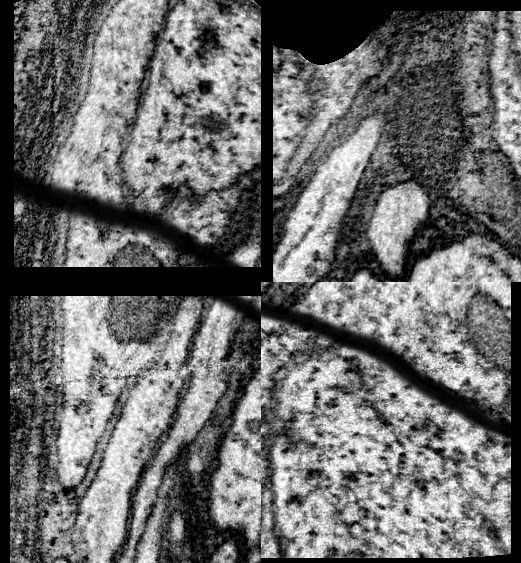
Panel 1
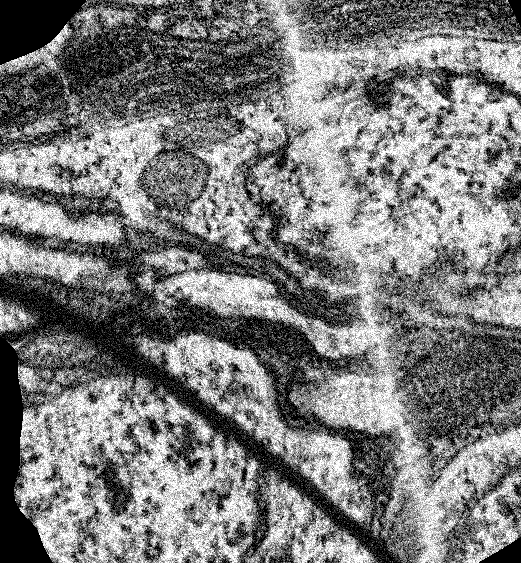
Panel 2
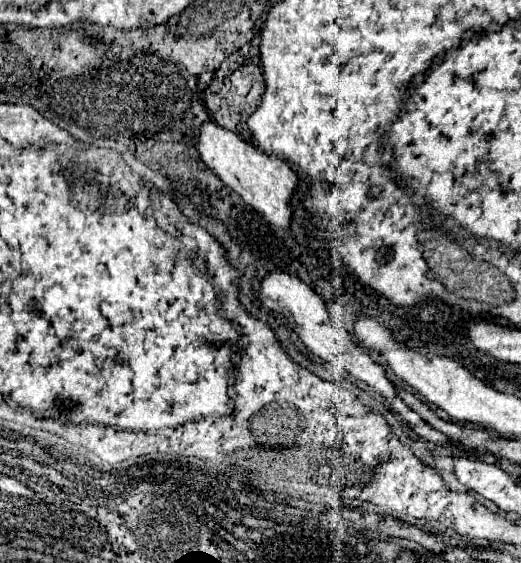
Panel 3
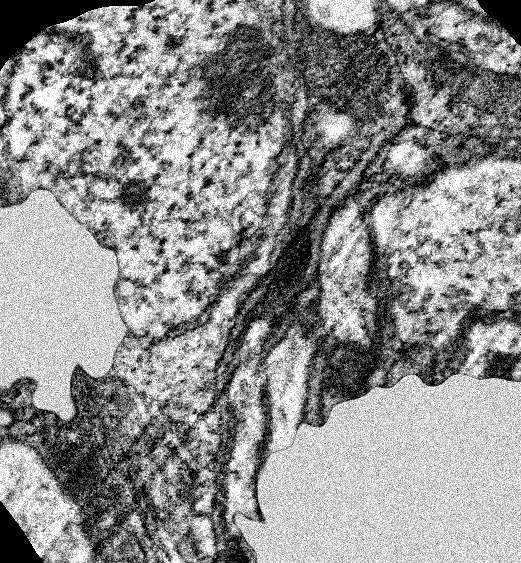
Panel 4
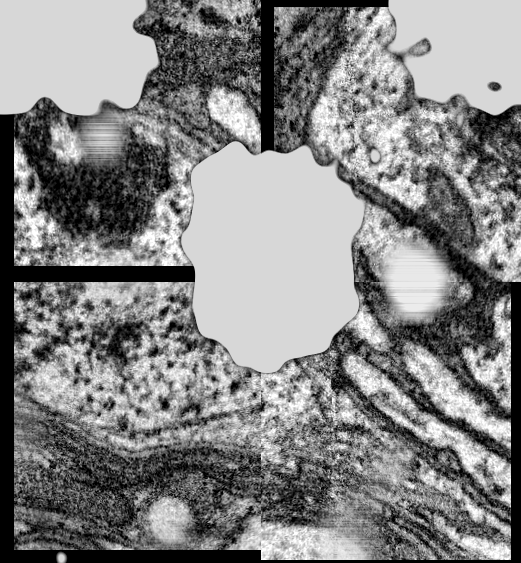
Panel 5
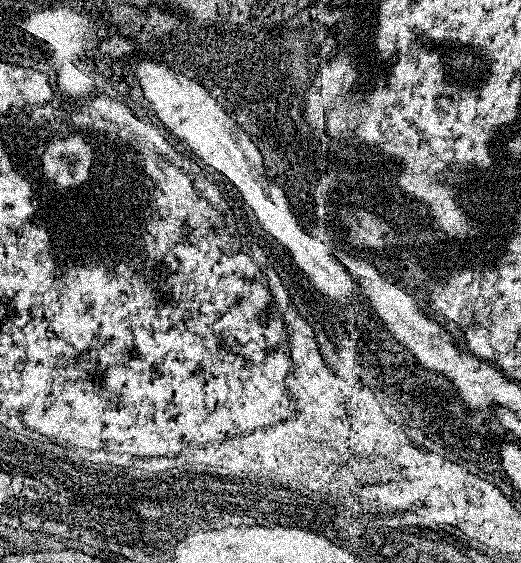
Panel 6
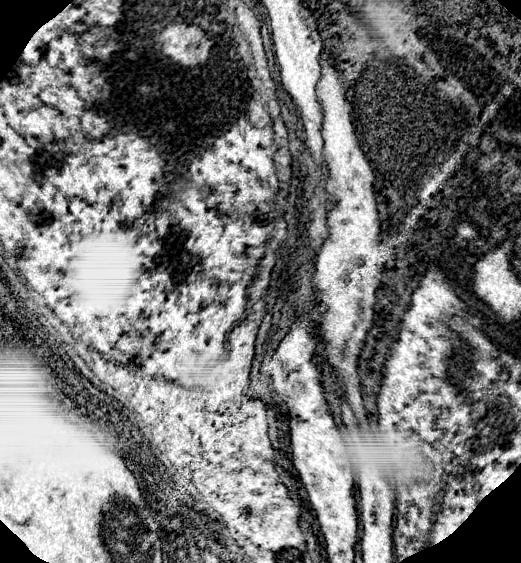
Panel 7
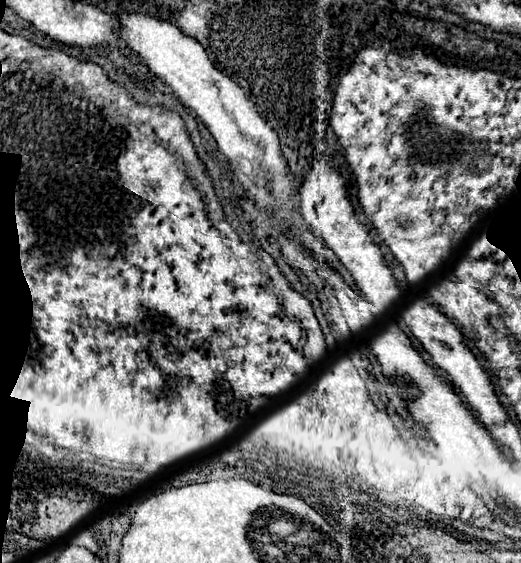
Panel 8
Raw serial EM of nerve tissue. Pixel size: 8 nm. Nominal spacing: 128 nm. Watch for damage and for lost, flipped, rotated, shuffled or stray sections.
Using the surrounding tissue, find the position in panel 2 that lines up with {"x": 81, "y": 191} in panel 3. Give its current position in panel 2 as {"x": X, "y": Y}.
{"x": 449, "y": 283}

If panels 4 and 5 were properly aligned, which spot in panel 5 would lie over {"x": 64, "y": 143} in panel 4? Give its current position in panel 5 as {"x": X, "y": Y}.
{"x": 50, "y": 353}

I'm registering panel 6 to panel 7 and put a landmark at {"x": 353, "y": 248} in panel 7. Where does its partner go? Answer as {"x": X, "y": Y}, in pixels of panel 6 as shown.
{"x": 296, "y": 186}

